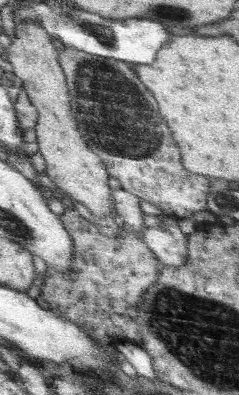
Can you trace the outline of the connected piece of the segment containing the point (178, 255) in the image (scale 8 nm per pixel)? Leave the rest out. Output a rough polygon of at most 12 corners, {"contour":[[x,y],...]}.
{"contour":[[163,213],[141,236],[164,265],[183,265],[186,235]]}

